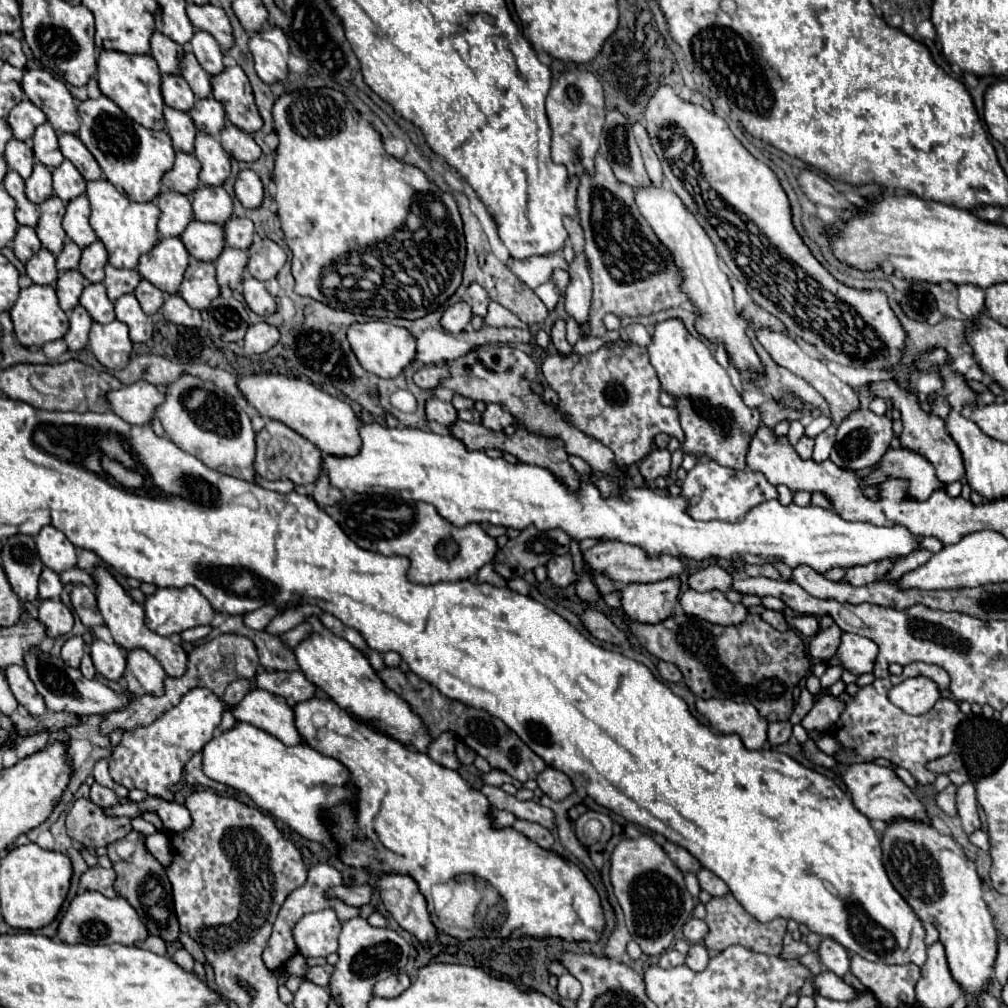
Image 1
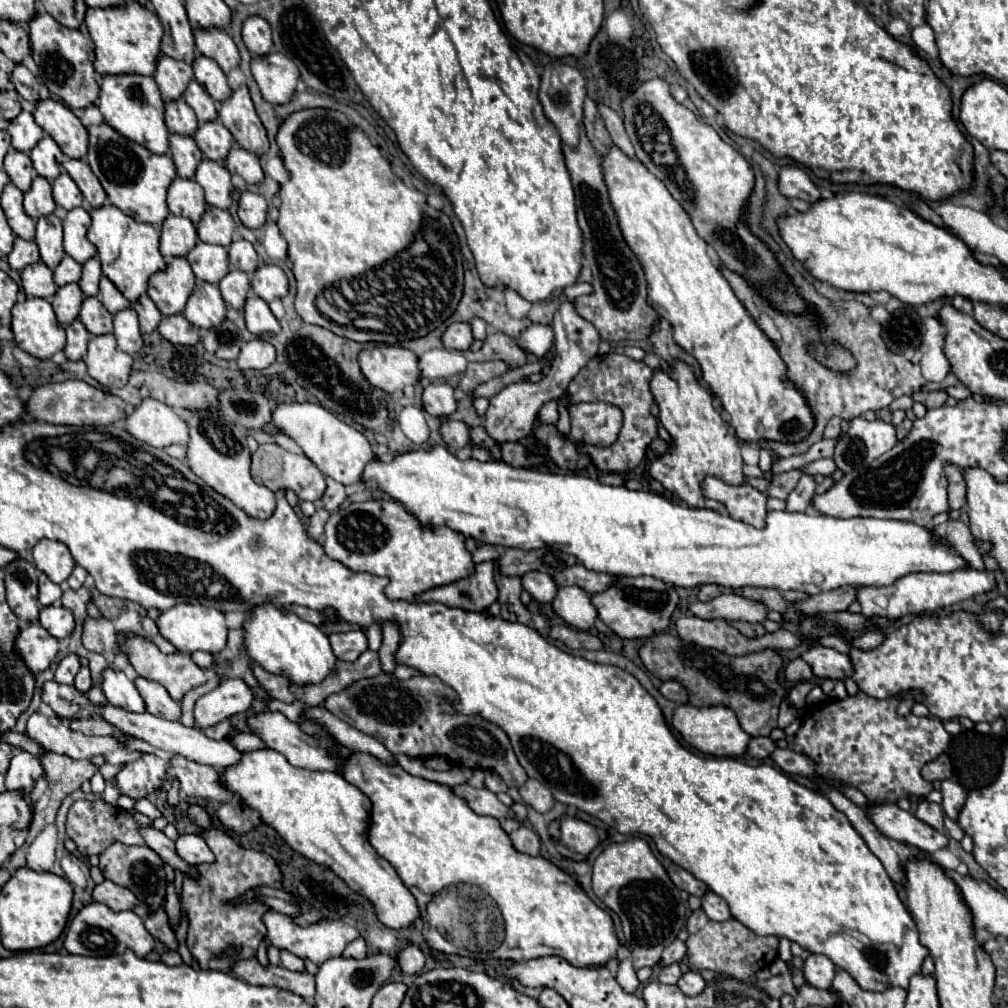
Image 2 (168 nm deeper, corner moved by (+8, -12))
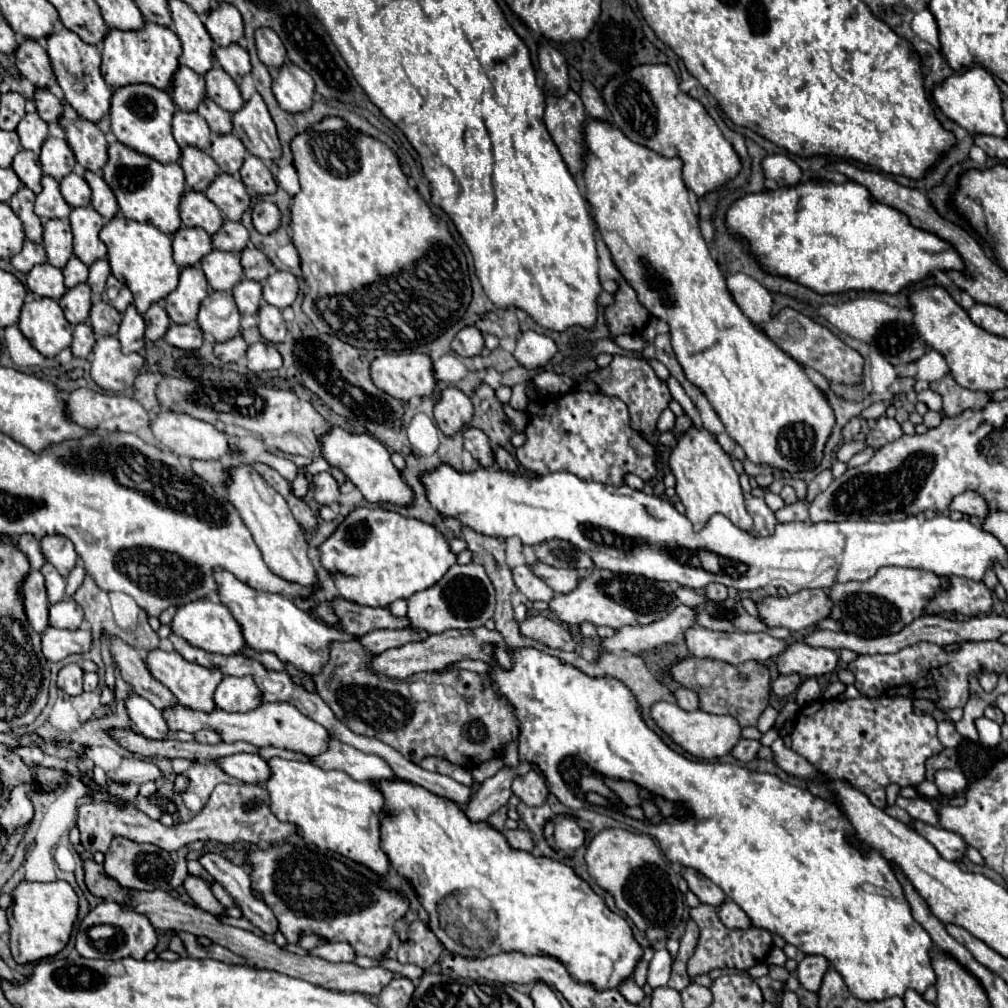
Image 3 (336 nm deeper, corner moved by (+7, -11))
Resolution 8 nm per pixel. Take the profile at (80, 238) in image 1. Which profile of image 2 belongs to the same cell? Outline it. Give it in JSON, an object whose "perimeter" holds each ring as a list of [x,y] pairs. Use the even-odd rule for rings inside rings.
{"perimeter":[[[83,207],[71,209],[63,219],[63,247],[65,253],[71,255],[77,263],[85,263],[97,255],[97,247],[87,239],[87,229],[91,225],[91,215]]]}

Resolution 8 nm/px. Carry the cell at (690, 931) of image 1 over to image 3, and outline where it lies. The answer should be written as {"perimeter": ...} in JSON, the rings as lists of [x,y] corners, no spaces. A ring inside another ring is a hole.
{"perimeter":[[[656,950],[648,968],[648,984],[652,988],[664,986],[670,978],[670,970],[672,970],[672,954],[668,950]]]}

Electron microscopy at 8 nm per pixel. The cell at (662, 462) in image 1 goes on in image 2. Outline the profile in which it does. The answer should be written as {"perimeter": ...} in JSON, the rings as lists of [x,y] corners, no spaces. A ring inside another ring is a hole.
{"perimeter":[[[673,363],[671,371],[657,369],[651,381],[651,391],[659,405],[659,421],[674,441],[669,451],[651,465],[651,475],[689,507],[713,509],[723,513],[723,503],[703,497],[701,483],[705,477],[717,477],[727,485],[743,483],[743,457],[737,437],[727,431],[721,415],[713,407],[713,397],[699,385],[691,367],[687,367],[685,363]]]}

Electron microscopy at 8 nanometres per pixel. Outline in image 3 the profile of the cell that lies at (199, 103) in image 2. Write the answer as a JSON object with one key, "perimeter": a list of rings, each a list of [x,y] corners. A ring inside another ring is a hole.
{"perimeter":[[[208,96],[198,106],[198,114],[208,122],[212,134],[228,134],[232,130],[230,112],[222,110],[216,102],[212,102]]]}

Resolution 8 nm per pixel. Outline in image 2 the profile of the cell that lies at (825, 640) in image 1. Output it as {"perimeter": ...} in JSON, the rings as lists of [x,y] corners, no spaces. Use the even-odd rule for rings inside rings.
{"perimeter":[[[795,659],[785,667],[785,679],[791,683],[801,683],[801,681],[809,681],[813,679],[813,671],[811,667],[803,661],[803,659]]]}

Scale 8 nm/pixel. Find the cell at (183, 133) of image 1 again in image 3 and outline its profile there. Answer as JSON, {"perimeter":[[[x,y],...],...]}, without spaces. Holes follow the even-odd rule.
{"perimeter":[[[196,146],[182,148],[180,166],[186,174],[188,190],[196,190],[196,192],[204,192],[208,184],[220,174],[220,168],[212,160],[212,156]]]}

